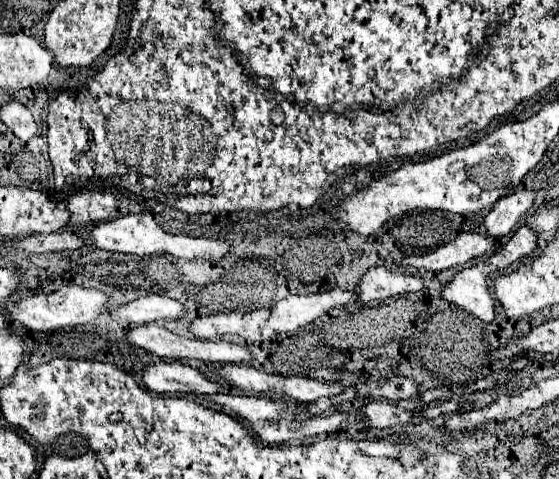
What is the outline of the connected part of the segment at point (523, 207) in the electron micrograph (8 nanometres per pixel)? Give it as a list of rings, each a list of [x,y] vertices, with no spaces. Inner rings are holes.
[[[530,190],[502,196],[494,204],[494,208],[484,216],[486,234],[492,238],[498,238],[498,236],[506,236],[514,232],[520,216],[524,216],[530,210],[532,202],[534,202],[534,192]]]

